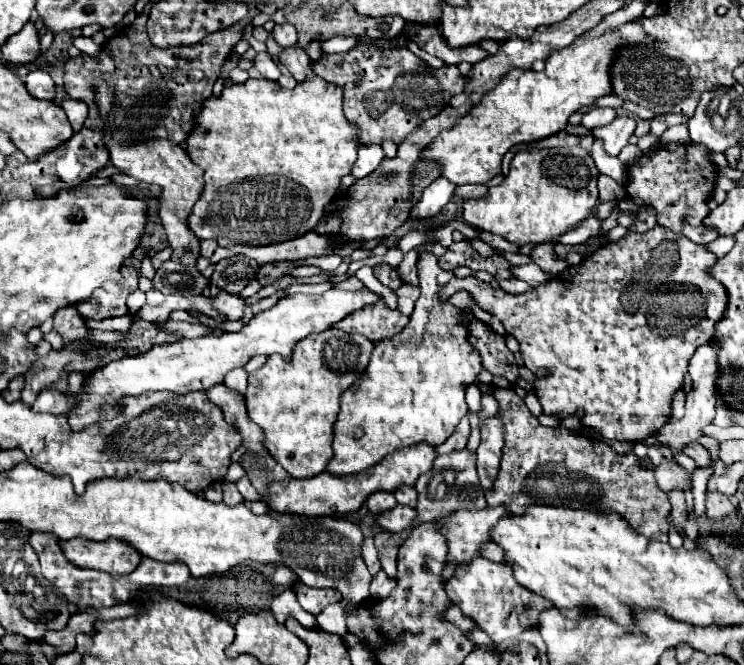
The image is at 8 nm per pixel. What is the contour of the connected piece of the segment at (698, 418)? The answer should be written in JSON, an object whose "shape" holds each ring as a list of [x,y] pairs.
{"shape":[[[704,344],[700,346],[692,360],[690,360],[690,368],[688,368],[690,376],[692,376],[692,384],[694,388],[688,392],[686,396],[686,414],[684,418],[676,420],[670,418],[668,424],[664,424],[664,428],[660,428],[660,432],[656,434],[658,442],[662,442],[664,446],[668,446],[672,452],[682,452],[690,442],[698,440],[702,436],[702,428],[708,426],[714,418],[714,410],[716,410],[716,390],[714,390],[714,378],[716,378],[716,348],[712,348],[712,344]]]}

